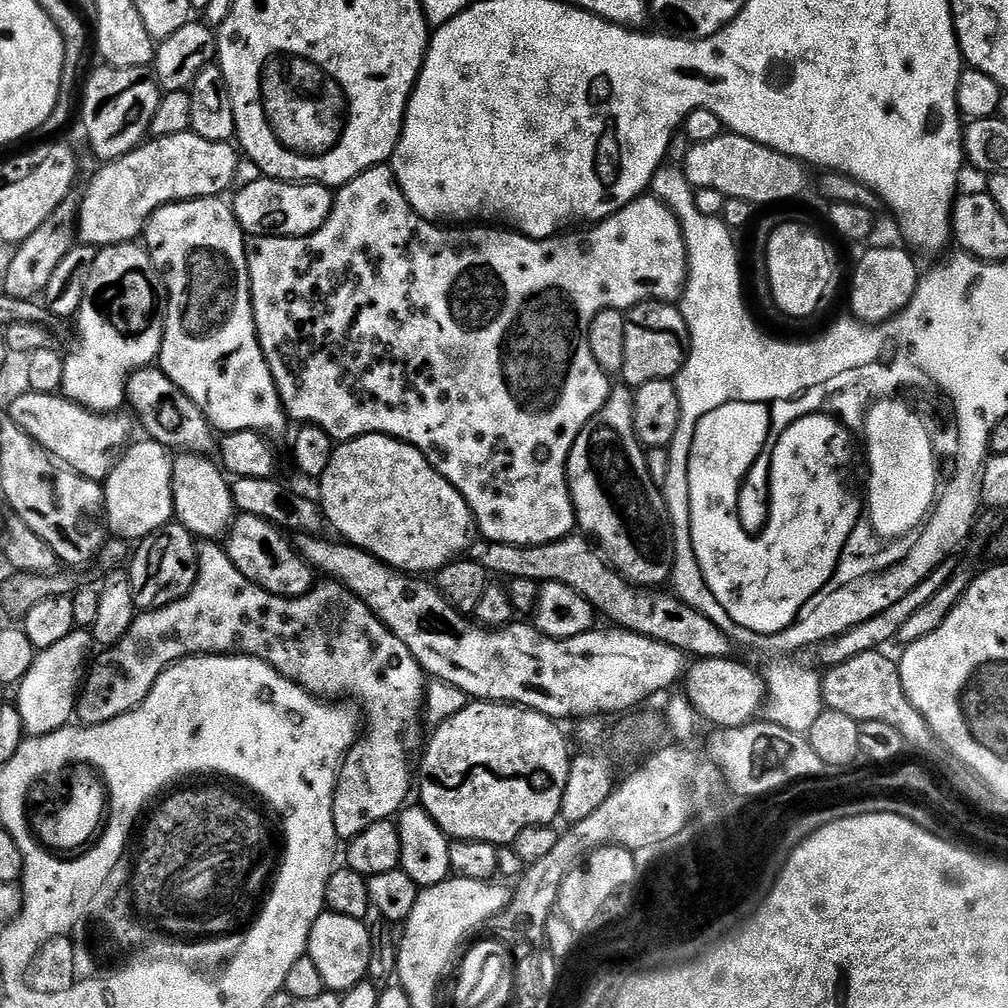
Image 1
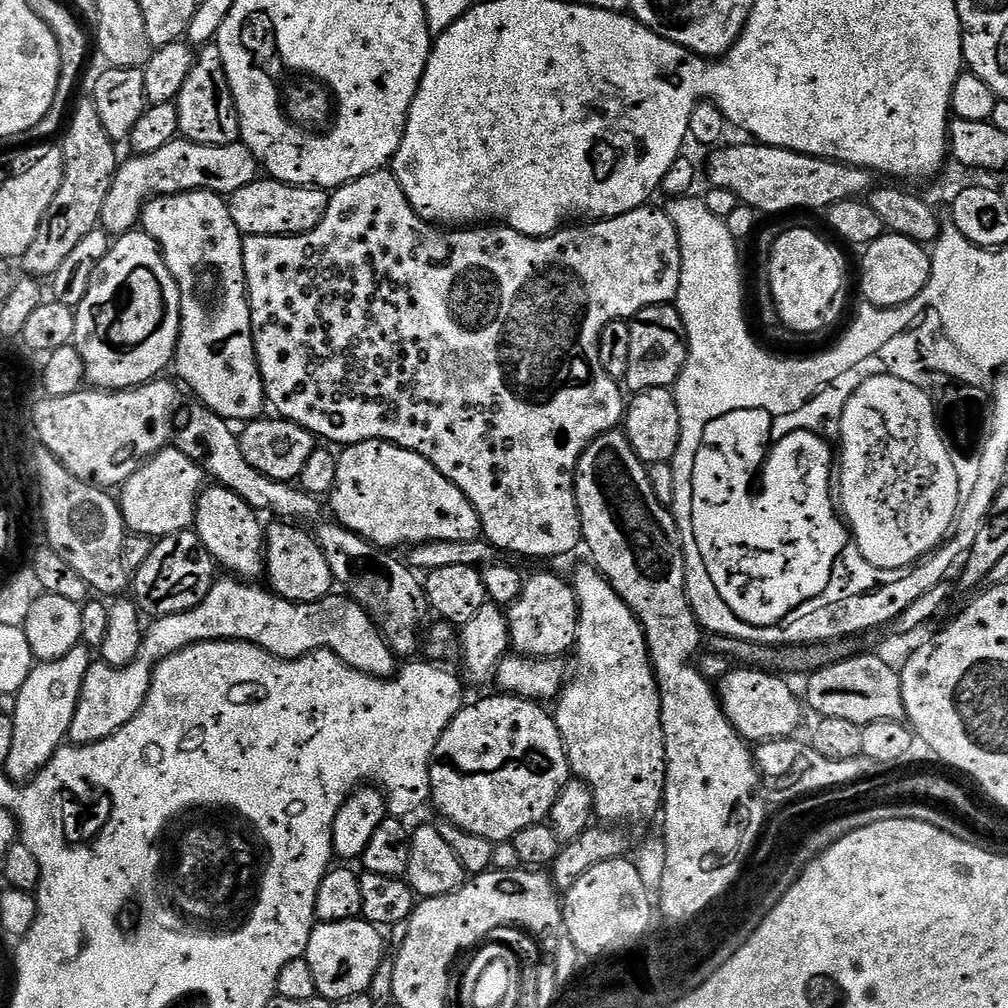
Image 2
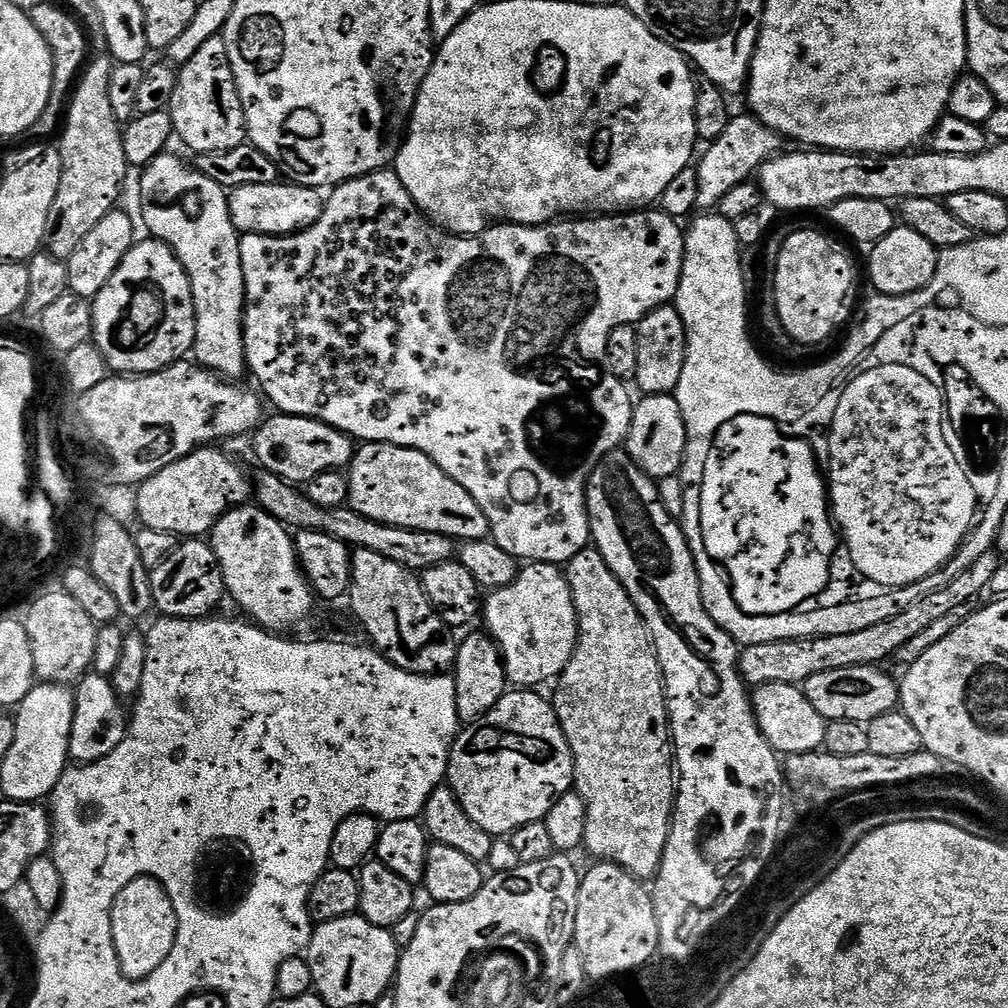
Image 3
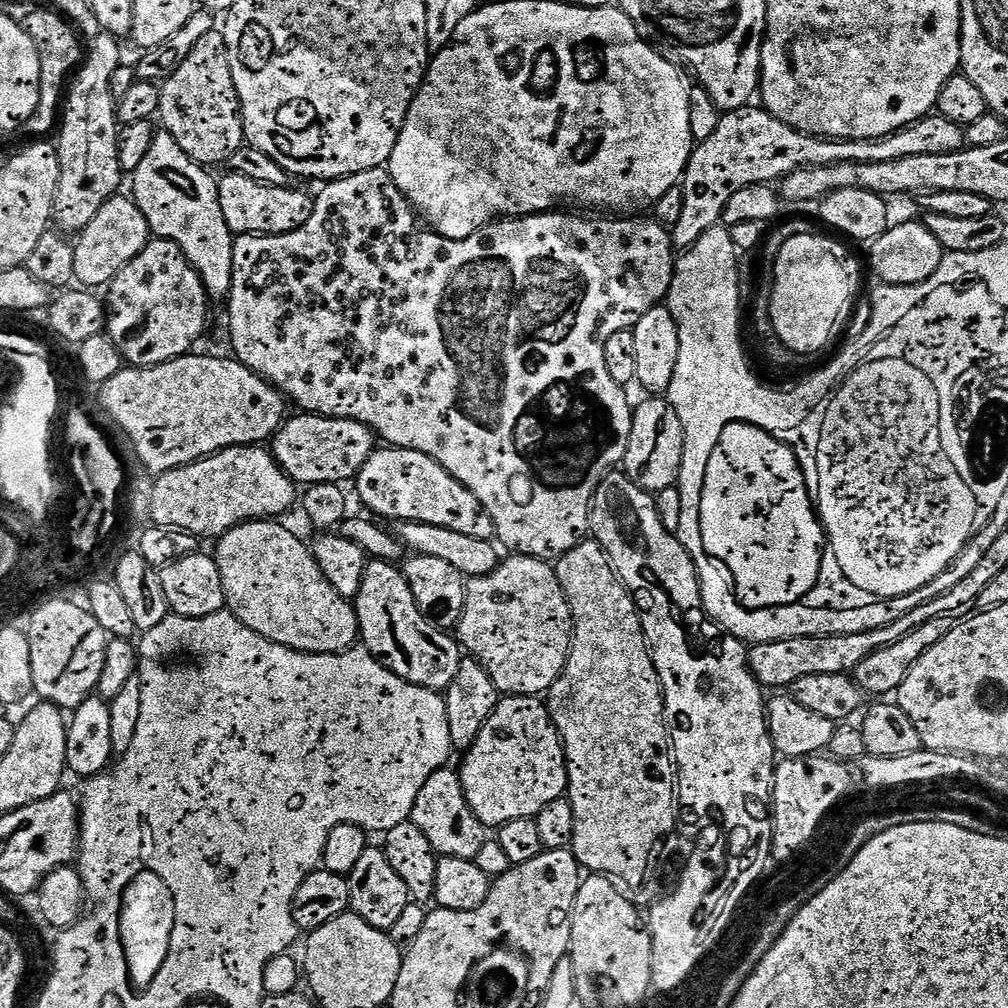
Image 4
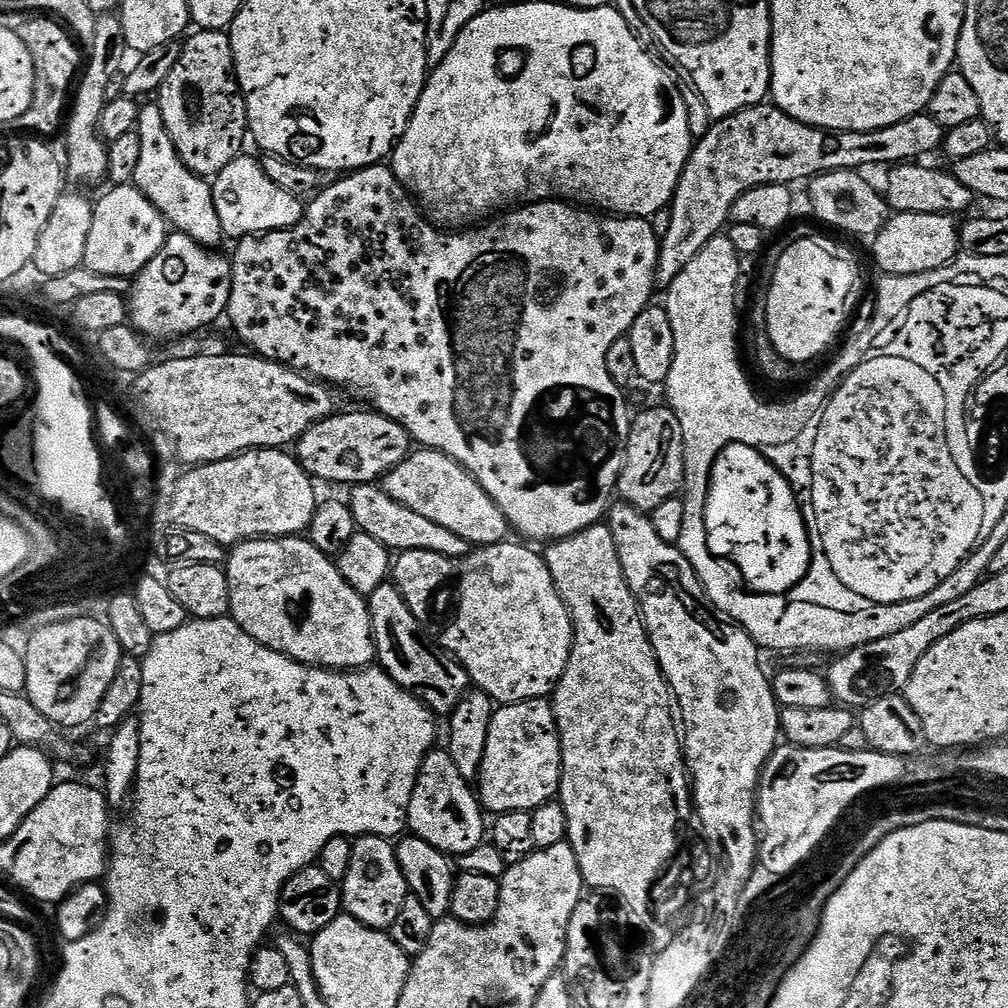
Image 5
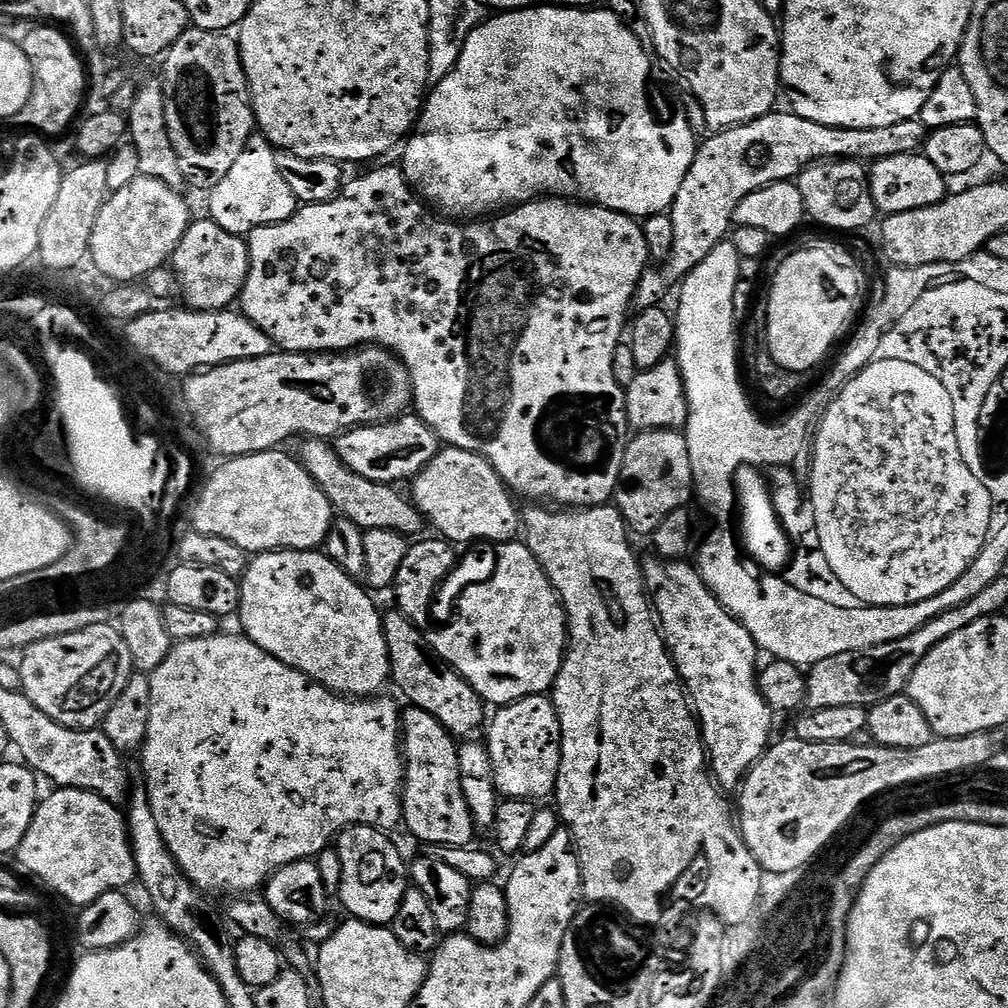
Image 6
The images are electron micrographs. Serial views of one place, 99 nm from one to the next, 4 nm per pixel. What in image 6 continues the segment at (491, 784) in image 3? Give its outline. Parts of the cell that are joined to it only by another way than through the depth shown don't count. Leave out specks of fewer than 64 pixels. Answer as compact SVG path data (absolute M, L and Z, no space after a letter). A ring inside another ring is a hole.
M547 695L531 696L513 704L503 705L496 717L487 725L486 743L490 762L494 762L494 782L501 797L509 800L540 802L543 796L551 797L556 791L560 769L560 716Z

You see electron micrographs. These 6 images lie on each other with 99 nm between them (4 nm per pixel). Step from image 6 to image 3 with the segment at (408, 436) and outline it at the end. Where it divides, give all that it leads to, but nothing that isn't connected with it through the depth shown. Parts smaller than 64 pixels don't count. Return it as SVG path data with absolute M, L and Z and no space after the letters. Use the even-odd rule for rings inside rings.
M272 414L267 420L268 417L255 429L256 437L252 440L252 452L263 471L272 472L293 486L307 486L310 478L318 478L318 474L344 470L351 465L354 441L337 428L305 416Z

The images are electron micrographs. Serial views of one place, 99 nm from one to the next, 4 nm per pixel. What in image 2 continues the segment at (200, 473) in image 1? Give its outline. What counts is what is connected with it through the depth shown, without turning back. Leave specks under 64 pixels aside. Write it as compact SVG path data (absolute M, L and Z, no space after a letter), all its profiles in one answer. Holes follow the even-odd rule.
M215 485L207 487L200 495L196 507L194 531L217 565L223 571L224 568L228 571L225 573L252 582L263 577L266 572L264 562L266 528L263 523L260 525L258 519L260 519L259 513L248 503L238 498L228 488Z

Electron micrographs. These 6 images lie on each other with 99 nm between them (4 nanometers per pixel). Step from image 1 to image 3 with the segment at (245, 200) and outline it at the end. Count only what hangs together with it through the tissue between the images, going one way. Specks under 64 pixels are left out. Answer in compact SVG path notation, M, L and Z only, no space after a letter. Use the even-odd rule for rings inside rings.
M291 182L266 186L238 186L228 192L228 209L237 232L249 236L291 236L304 232L324 213L325 197L321 189Z

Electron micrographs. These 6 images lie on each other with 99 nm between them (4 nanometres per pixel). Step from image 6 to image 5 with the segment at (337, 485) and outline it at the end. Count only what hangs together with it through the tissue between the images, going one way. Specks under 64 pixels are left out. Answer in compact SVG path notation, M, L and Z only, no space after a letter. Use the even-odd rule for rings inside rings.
M379 483L358 484L351 489L352 497L346 503L354 514L354 522L359 531L370 534L370 538L378 538L389 552L399 554L406 550L435 550L438 554L446 554L453 562L460 562L470 545L466 538L458 538L458 534L446 530L446 526L438 526L438 522L430 522L430 518L410 510L410 506L402 506L402 502L394 502L390 494Z

